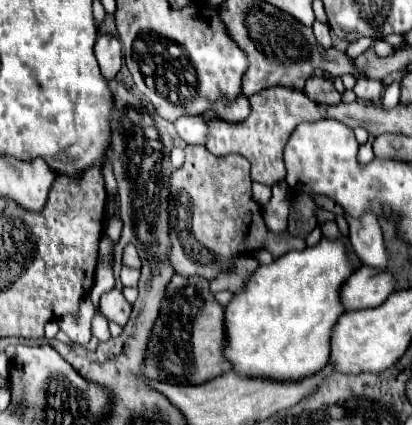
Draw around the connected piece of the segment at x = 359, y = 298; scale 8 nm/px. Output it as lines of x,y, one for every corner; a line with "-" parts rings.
362,265
340,287
340,303
344,311
370,309
384,303
392,291
394,277
390,273

